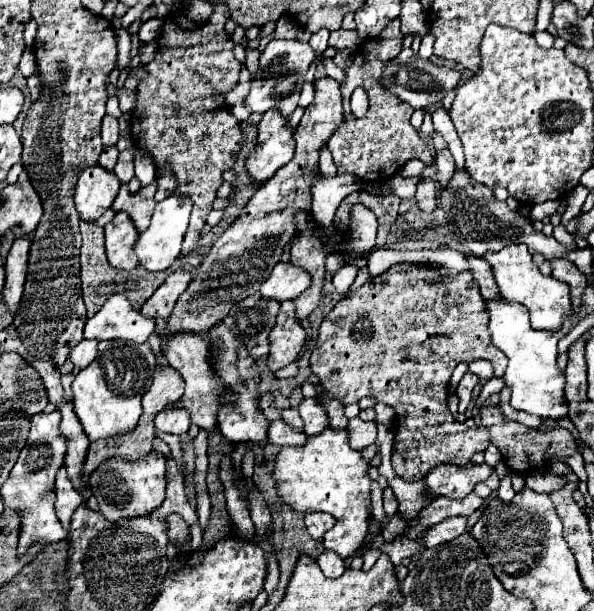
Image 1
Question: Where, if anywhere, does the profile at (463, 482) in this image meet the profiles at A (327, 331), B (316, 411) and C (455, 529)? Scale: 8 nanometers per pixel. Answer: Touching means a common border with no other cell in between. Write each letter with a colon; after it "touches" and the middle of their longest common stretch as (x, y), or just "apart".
A: touches (445, 463)
B: apart
C: apart

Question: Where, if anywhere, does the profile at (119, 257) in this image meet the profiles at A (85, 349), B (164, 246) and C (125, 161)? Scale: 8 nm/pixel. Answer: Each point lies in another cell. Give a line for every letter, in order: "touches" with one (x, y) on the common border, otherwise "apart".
A: apart
B: touches (134, 250)
C: apart

